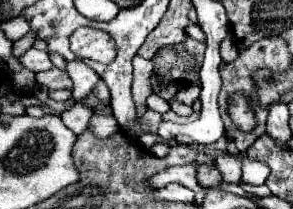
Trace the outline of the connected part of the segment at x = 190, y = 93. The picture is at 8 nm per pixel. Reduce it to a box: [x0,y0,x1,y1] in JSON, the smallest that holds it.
[176,84,200,104]

